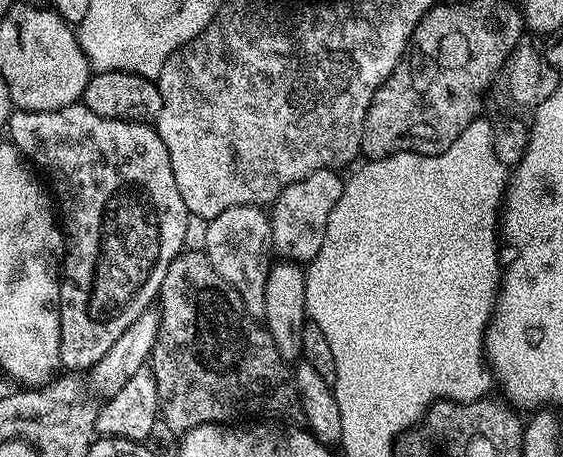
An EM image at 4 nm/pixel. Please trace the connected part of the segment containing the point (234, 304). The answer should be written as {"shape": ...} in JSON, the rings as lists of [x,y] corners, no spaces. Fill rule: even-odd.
{"shape":[[[183,249],[182,253],[176,256],[176,260],[172,260],[172,264],[168,264],[168,272],[164,272],[164,284],[160,288],[156,302],[161,311],[159,334],[156,336],[155,348],[148,362],[151,367],[154,365],[152,376],[156,380],[156,388],[158,389],[158,409],[161,421],[163,423],[166,421],[167,428],[175,430],[175,435],[181,436],[192,428],[202,426],[205,422],[229,423],[234,420],[230,418],[236,417],[237,414],[262,416],[266,411],[273,409],[276,409],[281,416],[294,416],[299,413],[294,409],[294,395],[298,393],[298,389],[294,387],[291,367],[282,359],[280,352],[276,352],[276,344],[272,340],[272,336],[266,331],[265,325],[259,319],[247,314],[244,308],[244,300],[240,300],[240,292],[236,292],[236,288],[227,286],[225,280],[216,272],[216,268],[210,266],[210,261],[206,259],[203,251]]]}

